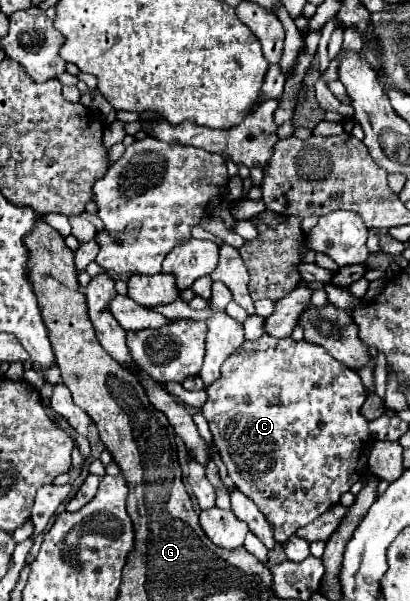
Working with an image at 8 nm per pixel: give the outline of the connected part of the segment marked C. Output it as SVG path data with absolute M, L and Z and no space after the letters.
M262 335L258 341L244 341L222 365L222 375L210 383L206 387L206 403L202 405L202 413L204 417L208 419L210 423L210 431L214 433L214 441L216 441L216 449L224 461L224 465L228 467L228 475L230 479L234 481L234 485L246 495L250 497L258 509L262 513L266 513L266 517L270 519L270 523L274 525L274 539L278 543L286 543L294 533L296 529L308 525L310 521L314 521L318 515L326 513L328 509L332 509L334 505L338 505L338 499L344 491L348 491L356 481L360 481L364 477L364 471L366 471L366 449L370 447L372 443L372 433L368 429L368 421L366 417L360 413L360 407L362 403L366 401L366 389L362 385L362 379L360 375L342 365L340 361L336 361L334 357L330 357L330 353L326 353L326 349L322 345L314 345L314 343L308 343L308 341L294 341L292 337L284 337L284 339L276 339L272 335Z

